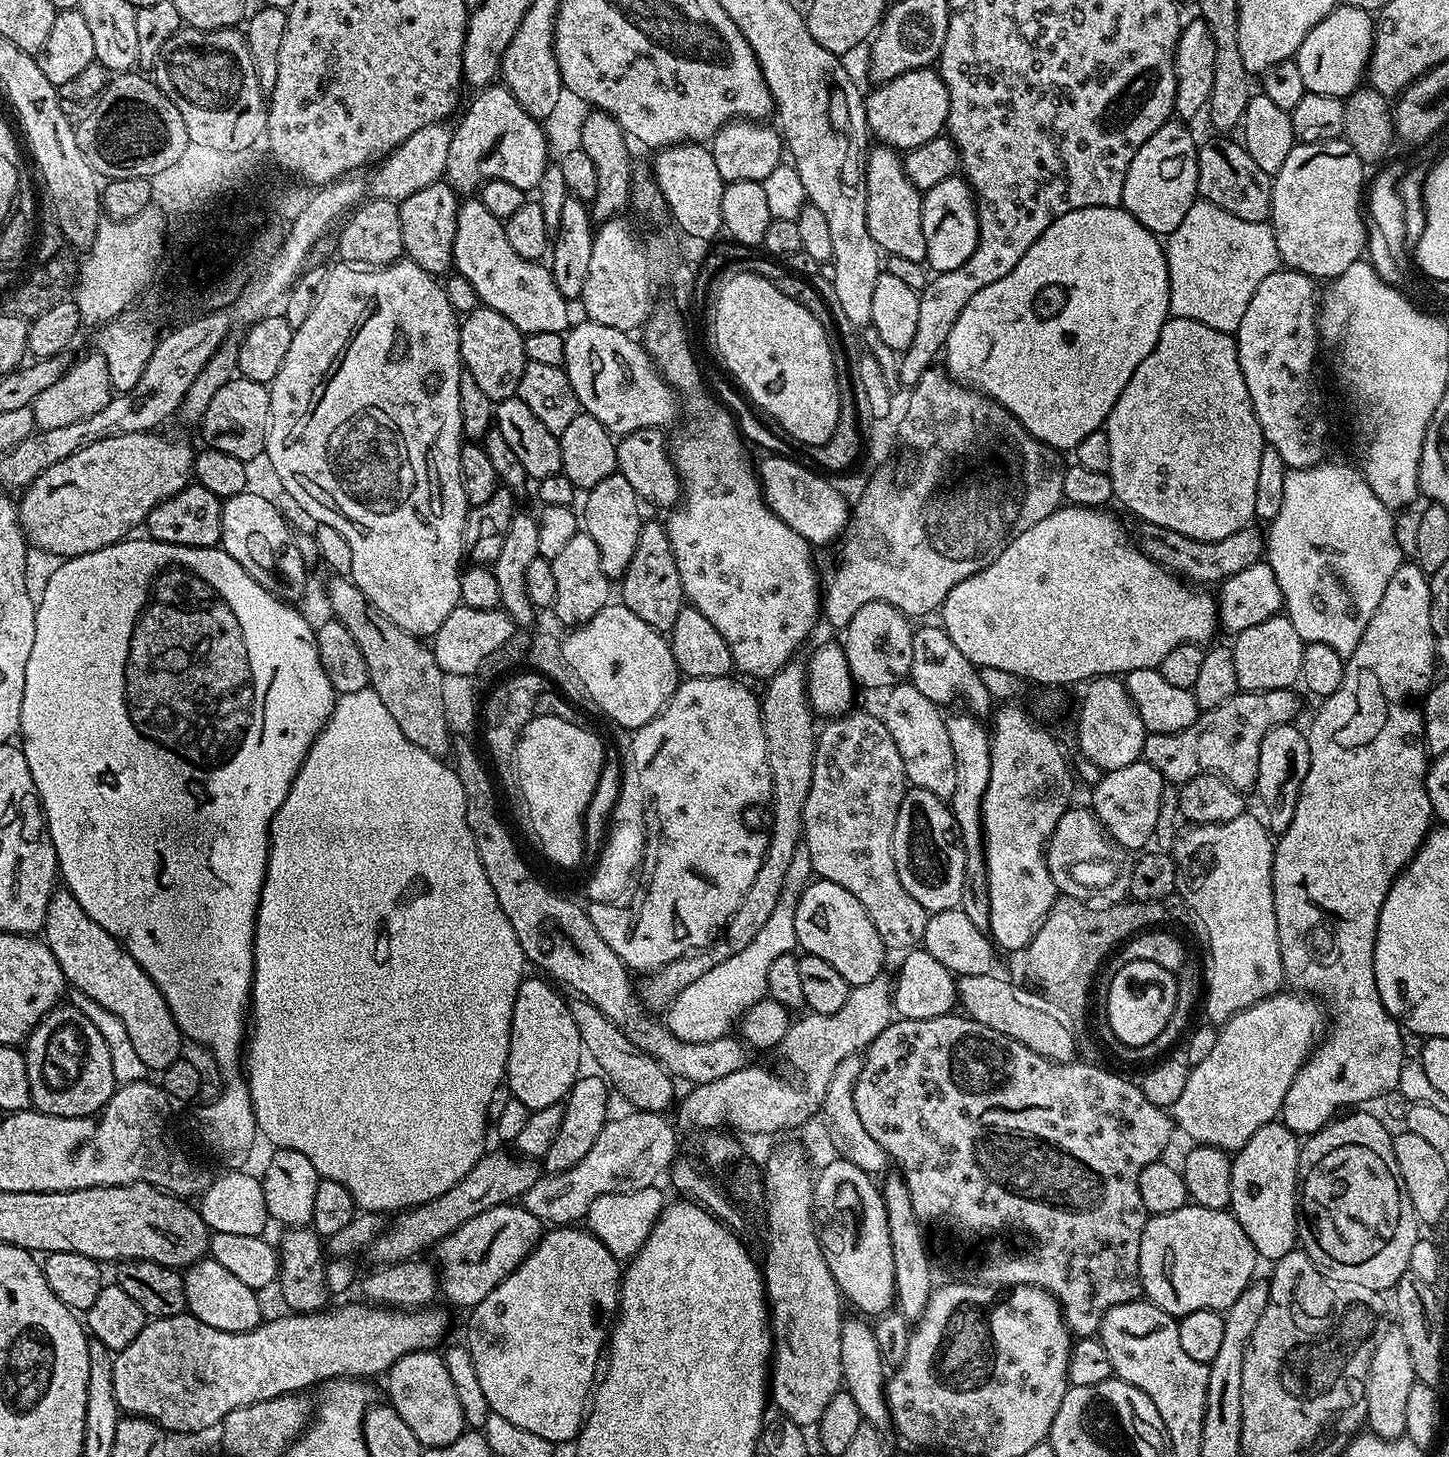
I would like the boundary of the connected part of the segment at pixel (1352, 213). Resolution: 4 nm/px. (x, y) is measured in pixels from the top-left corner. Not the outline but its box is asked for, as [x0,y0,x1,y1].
[1270,138,1366,282]

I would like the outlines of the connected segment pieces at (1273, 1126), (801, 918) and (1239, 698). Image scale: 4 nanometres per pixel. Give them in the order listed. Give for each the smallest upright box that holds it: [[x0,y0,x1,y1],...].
[[1230,1122,1302,1262],[794,878,886,986],[1142,688,1300,790]]

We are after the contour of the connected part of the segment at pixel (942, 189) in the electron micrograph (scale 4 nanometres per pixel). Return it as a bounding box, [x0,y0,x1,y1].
[922,175,980,273]

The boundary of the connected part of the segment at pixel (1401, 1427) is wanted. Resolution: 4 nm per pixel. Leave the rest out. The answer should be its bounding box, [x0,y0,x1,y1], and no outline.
[1366,1326,1418,1440]

